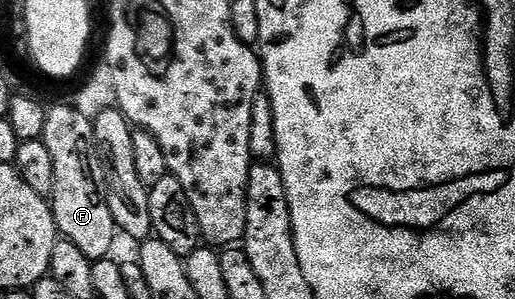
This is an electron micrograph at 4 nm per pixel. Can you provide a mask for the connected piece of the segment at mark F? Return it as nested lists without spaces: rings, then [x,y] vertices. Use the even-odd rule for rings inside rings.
[[[73,103],[67,105],[49,105],[45,114],[45,136],[43,138],[47,151],[51,151],[51,167],[53,168],[53,192],[51,194],[51,208],[53,218],[57,224],[58,234],[64,240],[75,243],[89,261],[104,261],[113,249],[113,240],[119,237],[119,230],[115,219],[105,202],[102,186],[93,178],[93,161],[95,146],[93,139],[93,122],[87,115],[76,109]]]

